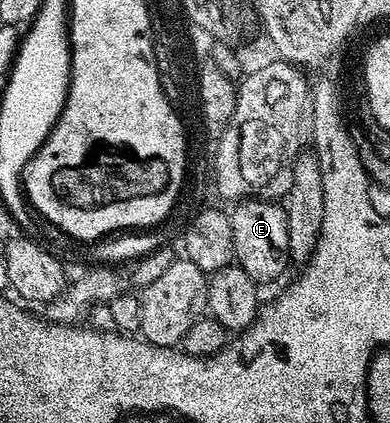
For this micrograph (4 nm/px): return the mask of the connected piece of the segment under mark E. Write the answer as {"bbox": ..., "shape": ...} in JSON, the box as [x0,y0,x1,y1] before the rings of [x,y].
{"bbox":[229,200,291,284],"shape":[[[243,200],[229,211],[234,262],[259,284],[274,282],[291,265],[286,211],[274,200]]]}

